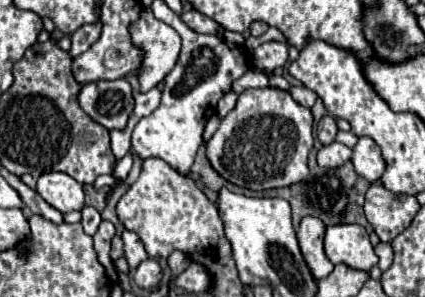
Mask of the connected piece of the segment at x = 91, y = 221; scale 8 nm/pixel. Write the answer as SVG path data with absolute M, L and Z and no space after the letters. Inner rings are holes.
M85 206L81 212L83 212L83 220L81 220L83 230L85 230L89 236L93 236L93 234L97 232L97 226L99 226L99 222L101 222L101 216L99 216L99 212L97 212L93 206Z

